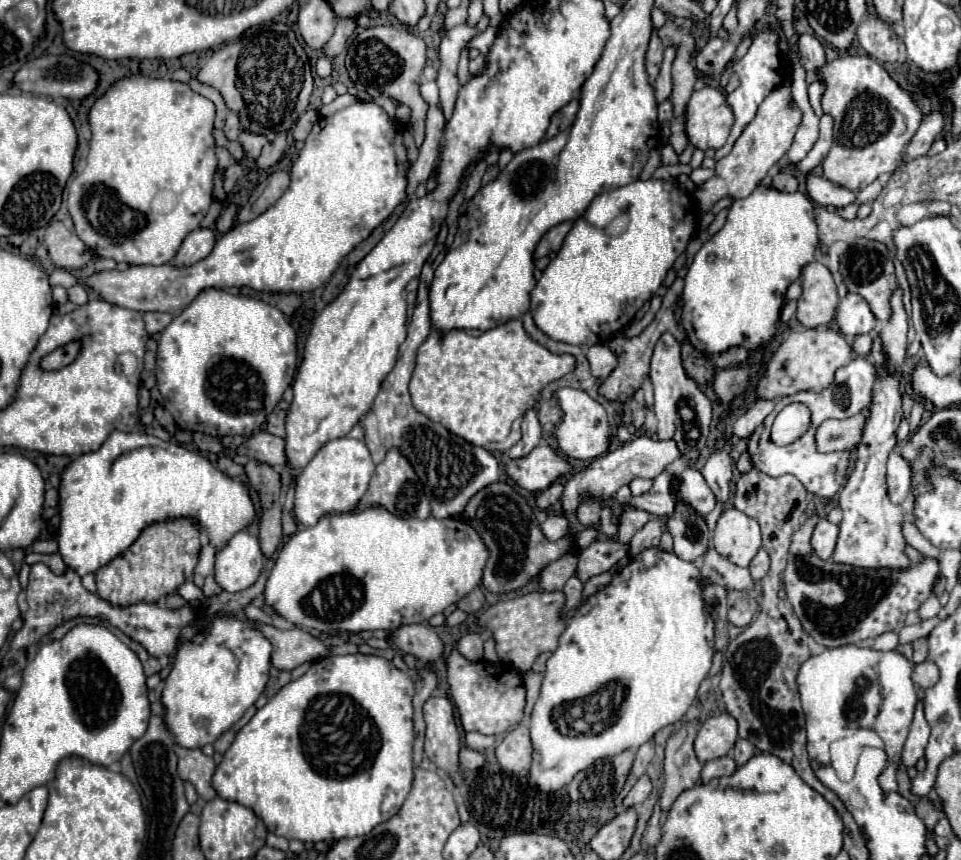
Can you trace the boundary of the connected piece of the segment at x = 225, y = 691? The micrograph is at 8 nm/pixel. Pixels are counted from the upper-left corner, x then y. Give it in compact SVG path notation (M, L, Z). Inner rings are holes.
M215 615L209 623L209 633L201 645L195 643L183 643L177 649L175 665L165 679L165 689L161 695L161 703L165 705L165 725L173 733L175 741L181 747L195 749L203 747L207 743L215 743L233 723L237 723L257 699L263 693L267 681L269 681L269 669L271 669L271 643L251 625L247 619L237 617L225 617Z

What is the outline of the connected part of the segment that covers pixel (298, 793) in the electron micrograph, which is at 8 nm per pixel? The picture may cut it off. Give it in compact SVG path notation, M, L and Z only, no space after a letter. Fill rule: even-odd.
M335 655L319 659L311 665L311 669L291 681L287 687L283 687L275 697L267 701L265 707L261 707L253 719L237 733L233 745L223 755L221 765L217 765L217 771L213 775L213 787L219 797L227 797L227 801L239 801L241 805L247 805L259 813L267 829L275 835L281 835L285 839L299 839L299 841L327 841L327 839L343 839L343 837L363 837L371 833L377 825L391 819L403 805L411 781L413 781L413 695L415 695L415 681L401 669L393 667L391 661L377 657L377 655Z

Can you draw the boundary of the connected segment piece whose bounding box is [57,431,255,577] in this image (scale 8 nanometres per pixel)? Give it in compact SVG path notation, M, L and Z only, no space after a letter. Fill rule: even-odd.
M113 431L99 451L75 459L61 475L59 497L59 555L79 577L95 573L127 551L151 523L195 519L207 531L209 545L221 551L235 533L247 529L255 519L253 499L241 481L219 471L203 455L145 432ZM179 465L183 465L183 473L175 477Z

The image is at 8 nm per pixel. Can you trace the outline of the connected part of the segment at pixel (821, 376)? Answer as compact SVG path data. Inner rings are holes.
M827 327L789 331L785 341L771 355L765 373L759 377L755 385L757 399L767 401L767 399L795 395L799 391L813 391L813 393L823 391L827 385L831 385L835 371L851 361L851 353L853 351L847 345L847 341L839 333Z

